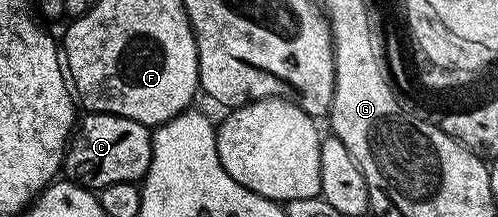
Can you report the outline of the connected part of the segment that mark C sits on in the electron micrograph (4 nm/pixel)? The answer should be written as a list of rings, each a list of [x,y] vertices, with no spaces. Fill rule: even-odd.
[[[85,112],[71,138],[70,148],[65,152],[63,172],[67,180],[93,191],[105,189],[114,183],[143,182],[152,158],[152,134],[149,126],[134,119],[113,113]]]

